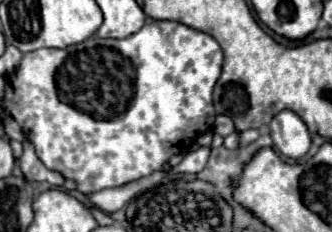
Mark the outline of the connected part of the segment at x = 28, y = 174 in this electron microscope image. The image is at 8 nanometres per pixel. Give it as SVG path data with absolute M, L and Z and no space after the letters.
M27 139L23 141L23 155L25 155L25 157L19 159L19 165L21 165L21 171L23 171L23 175L25 175L27 181L47 181L47 183L51 183L53 187L61 187L61 185L63 185L65 179L63 179L59 173L49 171L49 169L35 157L35 149L33 149L33 145L31 145Z

